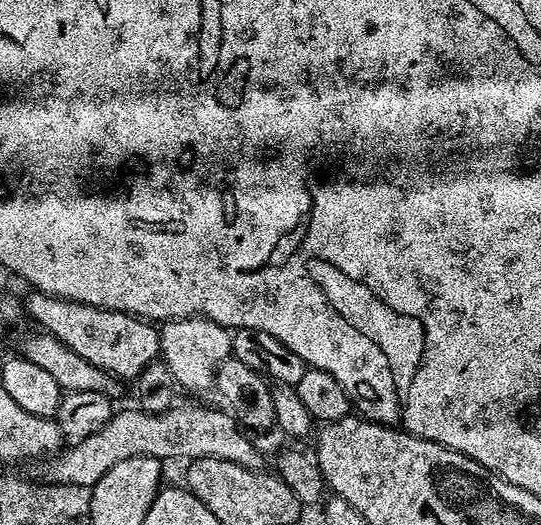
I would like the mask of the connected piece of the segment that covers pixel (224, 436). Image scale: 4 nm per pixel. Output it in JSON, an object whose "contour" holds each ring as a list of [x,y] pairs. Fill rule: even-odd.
{"contour":[[[173,403],[160,413],[147,413],[139,407],[113,412],[104,427],[94,431],[81,441],[61,448],[55,455],[49,455],[39,462],[39,475],[45,482],[76,485],[95,485],[114,463],[131,457],[217,457],[230,459],[247,469],[259,470],[264,461],[256,445],[247,437],[239,421],[231,412],[220,409],[207,409],[204,405],[179,405]]]}

